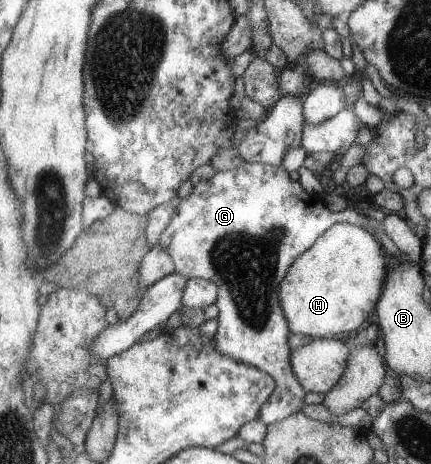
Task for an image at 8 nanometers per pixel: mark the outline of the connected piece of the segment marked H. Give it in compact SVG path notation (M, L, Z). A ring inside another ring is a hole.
M336 223L309 251L296 259L282 283L280 302L292 333L312 338L333 338L341 337L342 333L359 332L375 317L387 274L387 254L377 235L360 225Z

